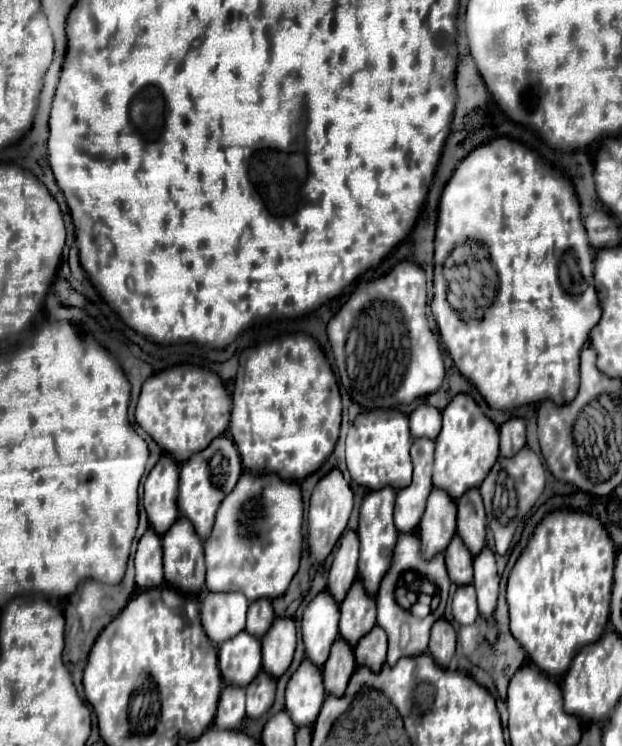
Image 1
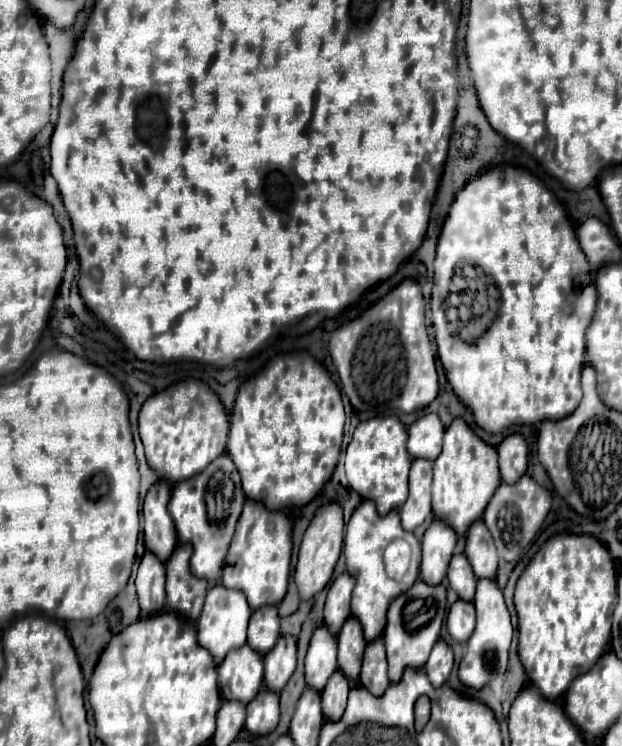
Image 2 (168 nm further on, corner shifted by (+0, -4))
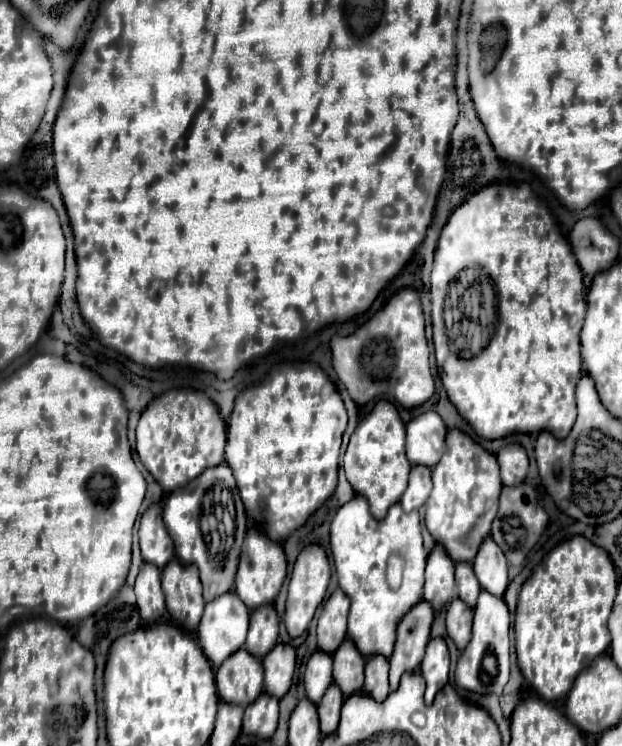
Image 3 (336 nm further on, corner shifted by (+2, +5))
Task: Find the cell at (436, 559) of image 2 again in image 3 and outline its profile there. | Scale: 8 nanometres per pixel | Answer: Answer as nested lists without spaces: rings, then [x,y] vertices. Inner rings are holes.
[[[435,543],[433,551],[427,557],[427,569],[425,569],[425,593],[423,597],[435,607],[441,609],[453,599],[455,581],[453,581],[453,569],[455,563],[447,555],[445,547]]]

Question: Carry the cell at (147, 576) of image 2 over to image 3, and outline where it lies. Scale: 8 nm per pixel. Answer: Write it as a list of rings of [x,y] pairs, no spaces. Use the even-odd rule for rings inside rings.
[[[141,565],[137,583],[135,583],[135,595],[139,613],[145,623],[155,623],[165,615],[165,601],[163,601],[163,589],[159,585],[161,569],[155,569],[155,565]]]

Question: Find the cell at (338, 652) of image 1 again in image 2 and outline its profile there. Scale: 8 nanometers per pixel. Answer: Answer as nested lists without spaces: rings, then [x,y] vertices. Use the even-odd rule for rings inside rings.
[[[337,670],[329,678],[325,690],[321,692],[321,706],[323,706],[325,720],[329,720],[329,722],[341,720],[341,716],[345,712],[349,690],[351,690],[351,682]]]

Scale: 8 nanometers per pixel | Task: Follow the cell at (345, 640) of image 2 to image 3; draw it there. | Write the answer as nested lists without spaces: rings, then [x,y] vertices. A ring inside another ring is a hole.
[[[345,639],[333,653],[333,681],[341,687],[345,697],[363,689],[363,667],[365,657],[351,639]]]

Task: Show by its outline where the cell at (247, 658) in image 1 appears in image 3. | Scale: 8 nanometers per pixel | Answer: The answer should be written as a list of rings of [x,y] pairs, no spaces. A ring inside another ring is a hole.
[[[239,649],[235,657],[227,657],[215,675],[217,691],[223,701],[249,705],[263,691],[263,665],[261,659],[251,657],[247,649]]]

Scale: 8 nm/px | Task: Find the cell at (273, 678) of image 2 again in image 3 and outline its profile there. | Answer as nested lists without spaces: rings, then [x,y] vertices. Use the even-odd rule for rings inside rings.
[[[277,643],[267,657],[263,657],[265,667],[265,691],[273,697],[283,697],[291,687],[295,673],[295,649],[287,643]]]

